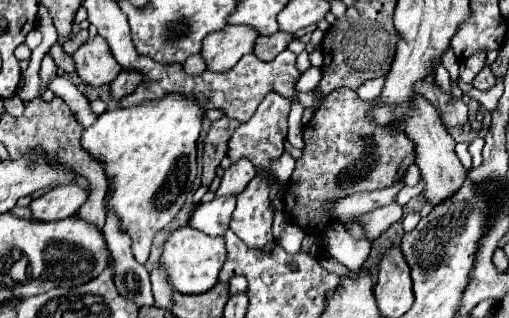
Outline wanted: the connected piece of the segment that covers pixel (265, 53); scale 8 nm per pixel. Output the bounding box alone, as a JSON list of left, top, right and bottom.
[253,32,293,62]

